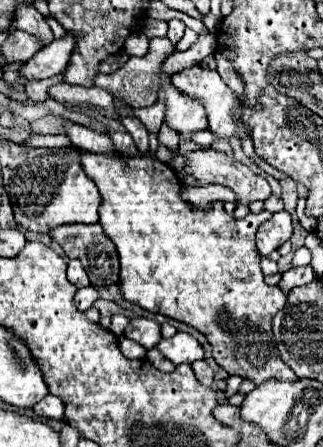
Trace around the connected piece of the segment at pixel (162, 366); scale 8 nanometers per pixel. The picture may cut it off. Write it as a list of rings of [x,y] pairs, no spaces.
[[[152,348],[146,353],[147,360],[158,370],[170,373],[175,369],[175,365],[168,361],[156,348]]]

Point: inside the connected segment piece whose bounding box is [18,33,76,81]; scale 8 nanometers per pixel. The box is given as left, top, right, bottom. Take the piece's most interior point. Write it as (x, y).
(53, 59)

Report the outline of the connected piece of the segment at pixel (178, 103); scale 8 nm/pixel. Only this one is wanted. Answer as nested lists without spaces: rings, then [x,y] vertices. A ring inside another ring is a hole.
[[[160,75],[160,99],[166,99],[168,107],[166,107],[166,123],[180,133],[184,139],[190,139],[190,135],[198,129],[208,129],[208,119],[206,119],[206,111],[202,109],[202,105],[182,93],[176,91],[176,87],[172,87],[172,83]]]

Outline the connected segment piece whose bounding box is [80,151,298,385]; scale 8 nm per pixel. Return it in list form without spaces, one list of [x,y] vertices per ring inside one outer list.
[[[80,151],[82,155],[82,165],[84,165],[84,171],[86,175],[96,183],[104,203],[100,205],[100,225],[104,227],[104,233],[112,239],[112,243],[116,245],[118,249],[118,255],[120,255],[120,291],[122,291],[122,297],[150,313],[160,313],[160,315],[166,315],[166,317],[172,317],[176,321],[182,321],[194,329],[198,329],[210,343],[212,347],[212,357],[214,361],[230,375],[238,375],[242,379],[250,379],[254,381],[256,385],[264,383],[266,379],[282,379],[282,381],[294,381],[298,379],[294,375],[294,371],[280,359],[280,355],[276,353],[276,347],[274,347],[274,335],[272,335],[272,319],[274,315],[286,305],[286,295],[278,289],[278,287],[268,287],[264,283],[264,273],[260,269],[260,255],[256,251],[256,243],[254,243],[254,235],[256,235],[256,229],[260,227],[262,221],[266,221],[266,217],[270,213],[260,213],[260,215],[254,215],[250,213],[246,219],[234,219],[232,215],[228,215],[224,209],[222,209],[222,203],[216,201],[212,203],[214,209],[208,213],[208,211],[200,211],[196,209],[196,205],[190,205],[186,203],[182,197],[180,197],[180,181],[176,177],[176,173],[162,161],[158,161],[156,157],[116,157],[116,155],[92,155],[92,153],[86,153],[86,151]]]

